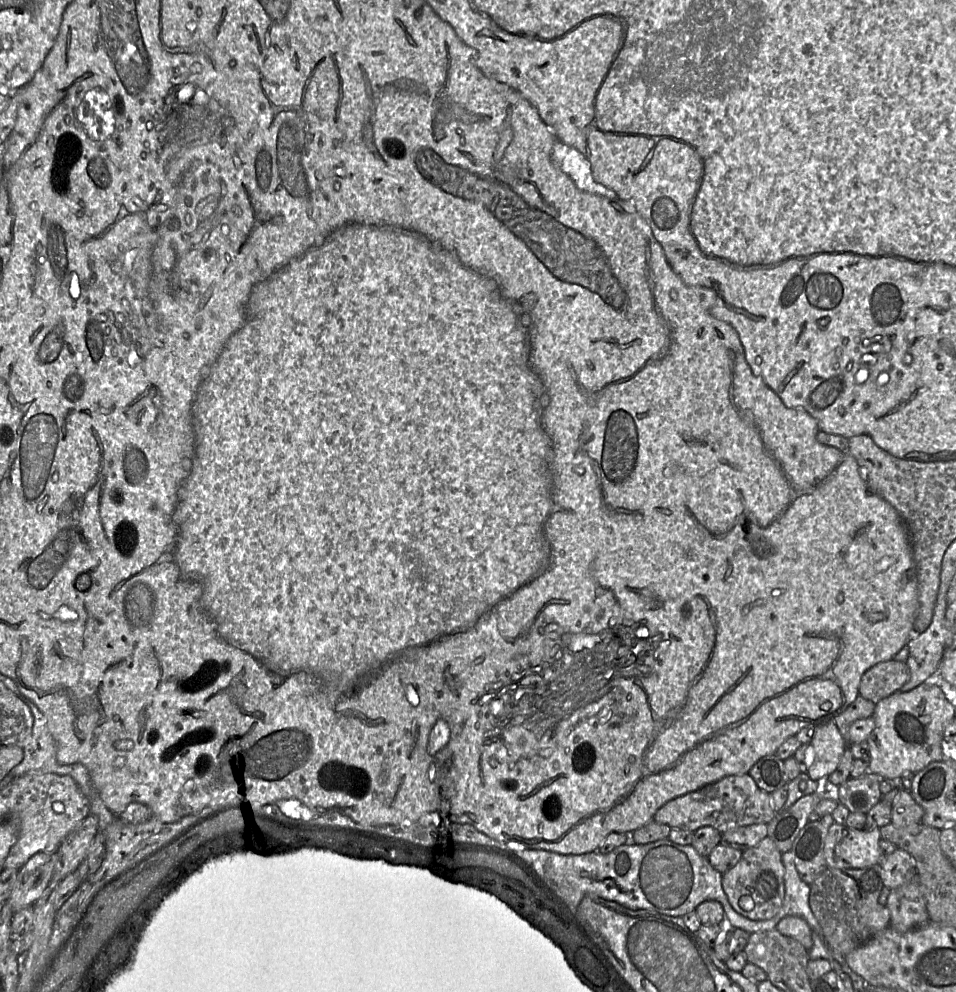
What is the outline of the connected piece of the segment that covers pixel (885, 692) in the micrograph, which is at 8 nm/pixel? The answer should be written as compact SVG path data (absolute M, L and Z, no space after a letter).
M895 659L882 661L869 668L862 676L859 695L874 702L900 691L910 679L910 669L906 662Z

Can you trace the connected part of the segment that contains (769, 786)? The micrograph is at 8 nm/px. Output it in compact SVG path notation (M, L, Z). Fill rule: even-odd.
M775 754L759 759L748 774L753 778L757 786L767 793L773 793L785 787L791 781L785 772L784 761Z

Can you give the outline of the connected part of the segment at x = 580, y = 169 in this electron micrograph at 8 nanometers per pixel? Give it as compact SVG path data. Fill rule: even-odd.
M567 150L567 154L563 153L559 167L571 178L578 189L610 199L617 197L613 190L593 181L590 163L577 150L572 150L572 152Z

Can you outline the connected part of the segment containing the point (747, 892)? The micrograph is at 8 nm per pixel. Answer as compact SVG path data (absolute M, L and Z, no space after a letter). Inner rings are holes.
M768 836L742 853L740 861L722 876L722 887L733 909L751 920L767 920L780 910L785 896L782 853Z

